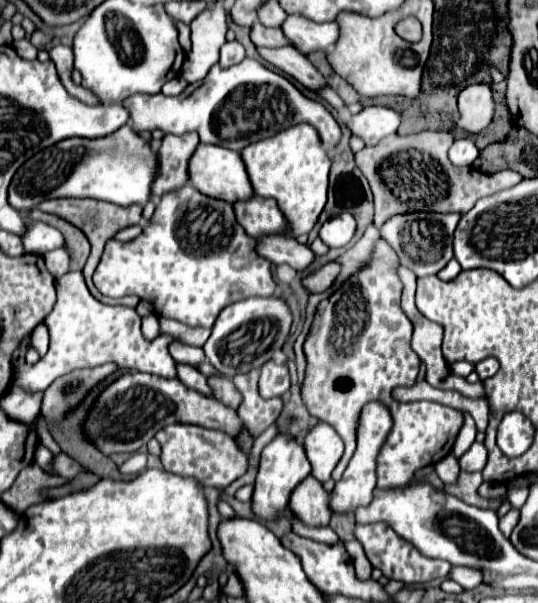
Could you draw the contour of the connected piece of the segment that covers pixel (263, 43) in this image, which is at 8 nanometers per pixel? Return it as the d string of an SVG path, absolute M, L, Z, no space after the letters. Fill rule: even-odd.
M255 22L253 28L251 28L251 40L259 48L283 48L283 46L291 44L291 40L287 40L281 30L265 28L259 22Z

